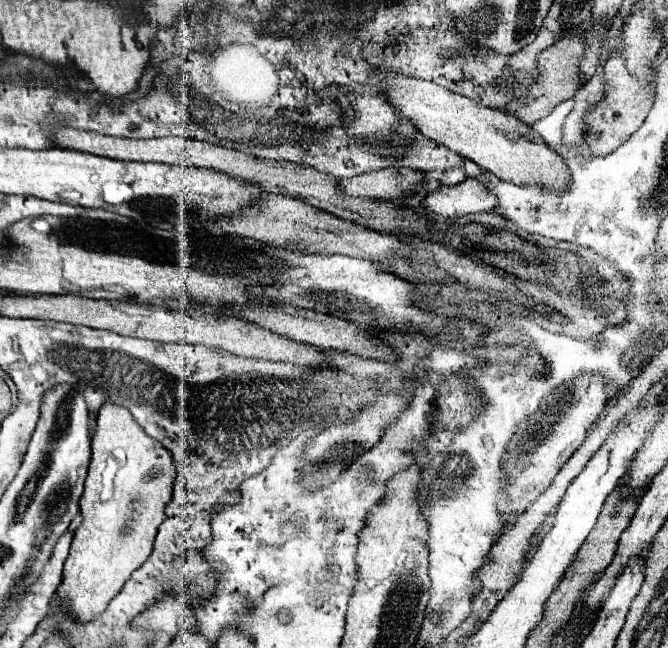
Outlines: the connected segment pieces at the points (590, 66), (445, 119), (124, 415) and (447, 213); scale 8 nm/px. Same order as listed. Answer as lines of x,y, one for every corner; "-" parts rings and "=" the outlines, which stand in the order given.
593,39
591,45
585,51
585,59
581,59
581,77
583,77
583,83
587,83
595,75
599,51
601,51
601,43
599,43
599,39
=
397,75
387,81
385,87
391,103
395,103
423,135
449,147
465,159
475,161
495,177
511,183
541,183
541,187
553,187
555,191
565,191
565,187
569,187
571,175
561,155
553,151
543,137
533,131
533,127
525,127
525,123
517,123
517,119
501,115
501,109
485,107
435,83
405,75
=
105,403
99,409
91,449
93,457
89,465
89,475
85,479
85,491
79,501
83,521
75,531
71,553
63,569
63,583
57,591
57,597
65,601
65,605
79,621
89,621
101,611
105,611
107,603
121,591
129,575
137,567
141,567
151,555
157,529
165,521
165,505
171,501
173,483
177,475
169,451
161,447
155,439
145,435
145,431
141,431
141,427
133,421
131,413
125,407
=
467,177
453,187
443,187
441,191
431,193
425,199
425,209
443,217
461,217
469,213
493,211
493,207
497,207
497,199
493,199
487,187
481,187
481,183
477,183
477,179
473,177

